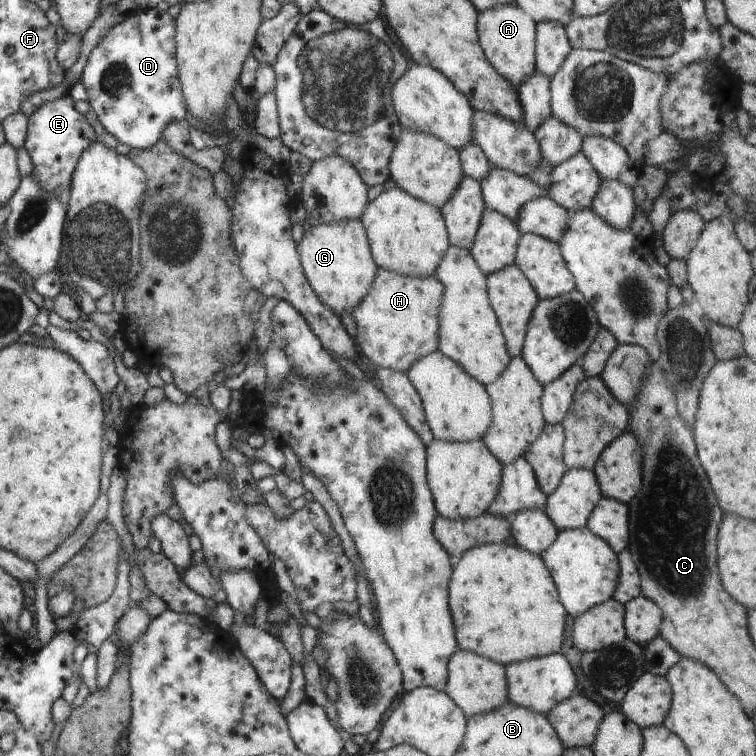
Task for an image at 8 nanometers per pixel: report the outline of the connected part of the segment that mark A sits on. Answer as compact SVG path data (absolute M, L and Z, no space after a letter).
M516 3L506 4L506 6L494 8L494 10L486 10L486 12L479 12L477 16L477 35L486 60L514 88L520 88L522 82L526 82L528 78L534 76L534 72L536 72L536 26L534 20L520 6L516 6Z

